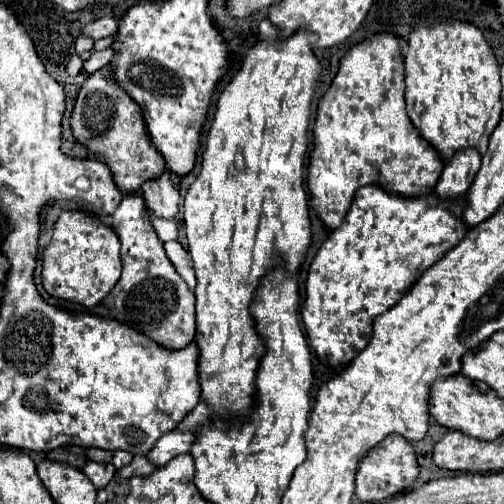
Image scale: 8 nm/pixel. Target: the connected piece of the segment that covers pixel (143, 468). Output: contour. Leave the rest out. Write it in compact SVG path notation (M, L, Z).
M135 456L133 462L125 468L121 468L117 472L117 478L133 478L133 476L143 476L143 474L151 474L155 470L155 466L151 462L147 462L145 456Z

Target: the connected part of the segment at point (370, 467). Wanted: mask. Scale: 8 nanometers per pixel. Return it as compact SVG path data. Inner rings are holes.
M397 434L387 436L383 442L379 442L359 464L357 470L357 498L361 502L379 502L385 498L391 498L403 490L409 490L411 484L419 476L419 464L413 452L413 446Z

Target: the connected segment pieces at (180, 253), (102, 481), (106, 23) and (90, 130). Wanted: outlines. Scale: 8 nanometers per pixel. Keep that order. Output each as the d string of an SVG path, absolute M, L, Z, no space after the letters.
M177 240L175 242L167 242L165 244L165 252L167 252L167 258L173 262L175 270L181 274L181 278L191 288L195 288L195 270L193 270L193 260L191 260L189 252Z
M87 462L83 472L89 476L95 488L103 488L109 484L109 480L115 476L117 468L113 464L97 464L97 462Z
M99 18L95 22L89 22L83 28L83 34L85 36L91 36L93 40L99 40L99 38L105 38L105 36L115 34L117 32L117 26L119 26L119 22L115 18Z
M111 66L93 72L81 86L71 116L71 130L79 144L107 158L115 184L125 194L139 190L145 180L157 178L165 172L165 160L149 140L141 108L117 86Z

